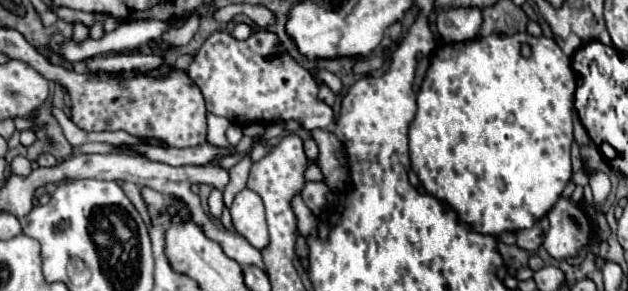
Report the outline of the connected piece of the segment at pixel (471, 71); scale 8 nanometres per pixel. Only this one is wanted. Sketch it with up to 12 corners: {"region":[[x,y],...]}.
{"region":[[553,37],[437,45],[409,127],[473,231],[533,227],[571,179]]}

